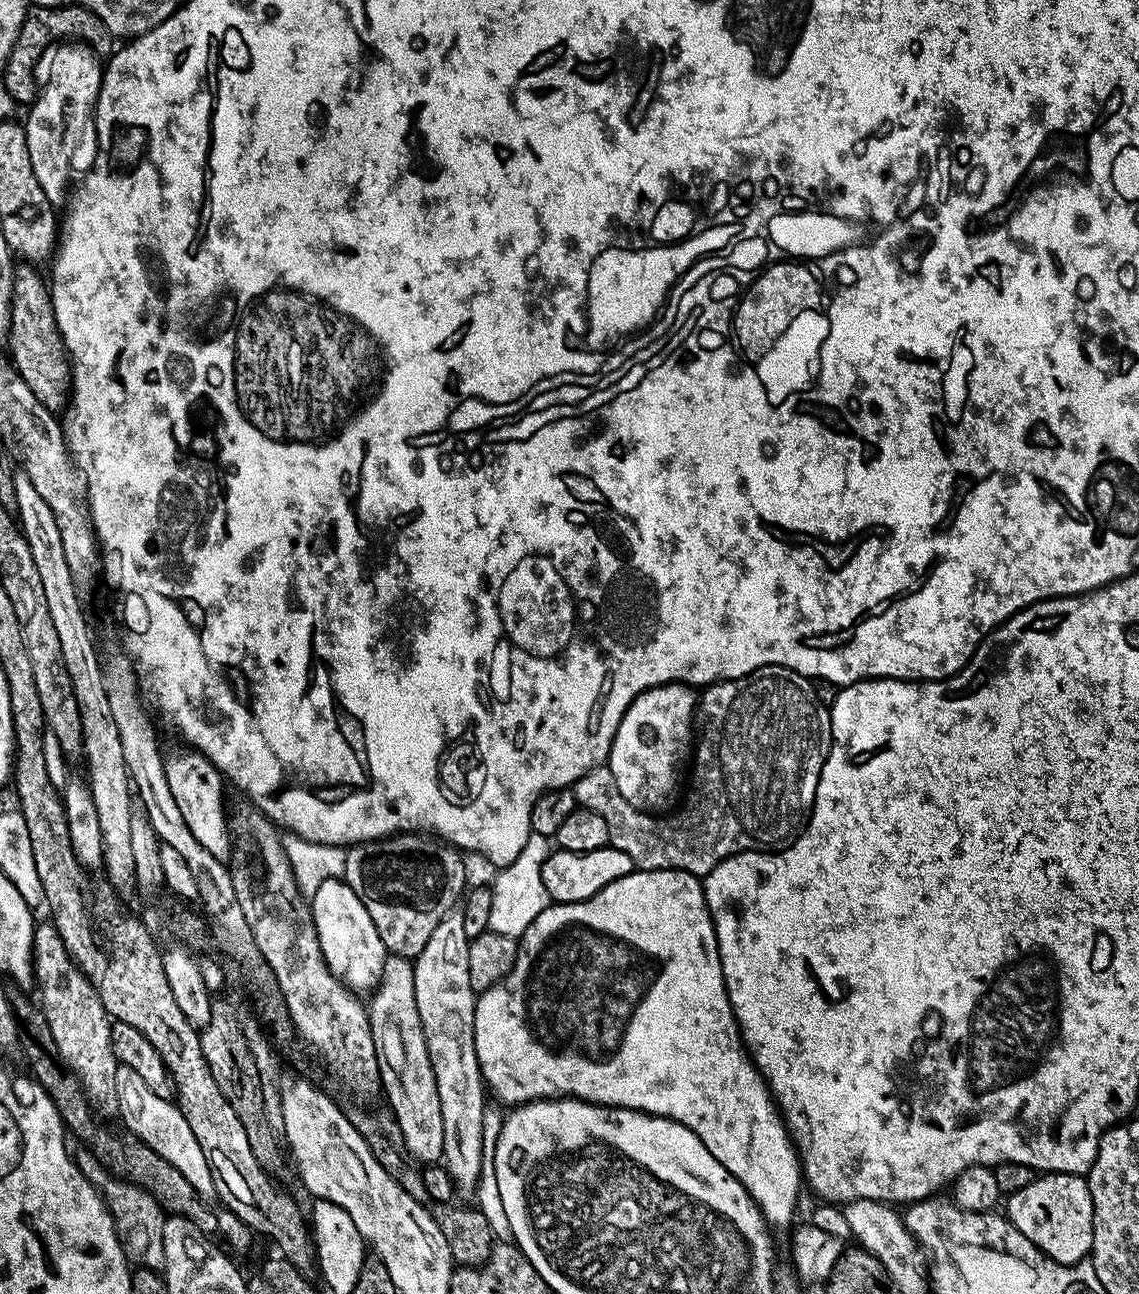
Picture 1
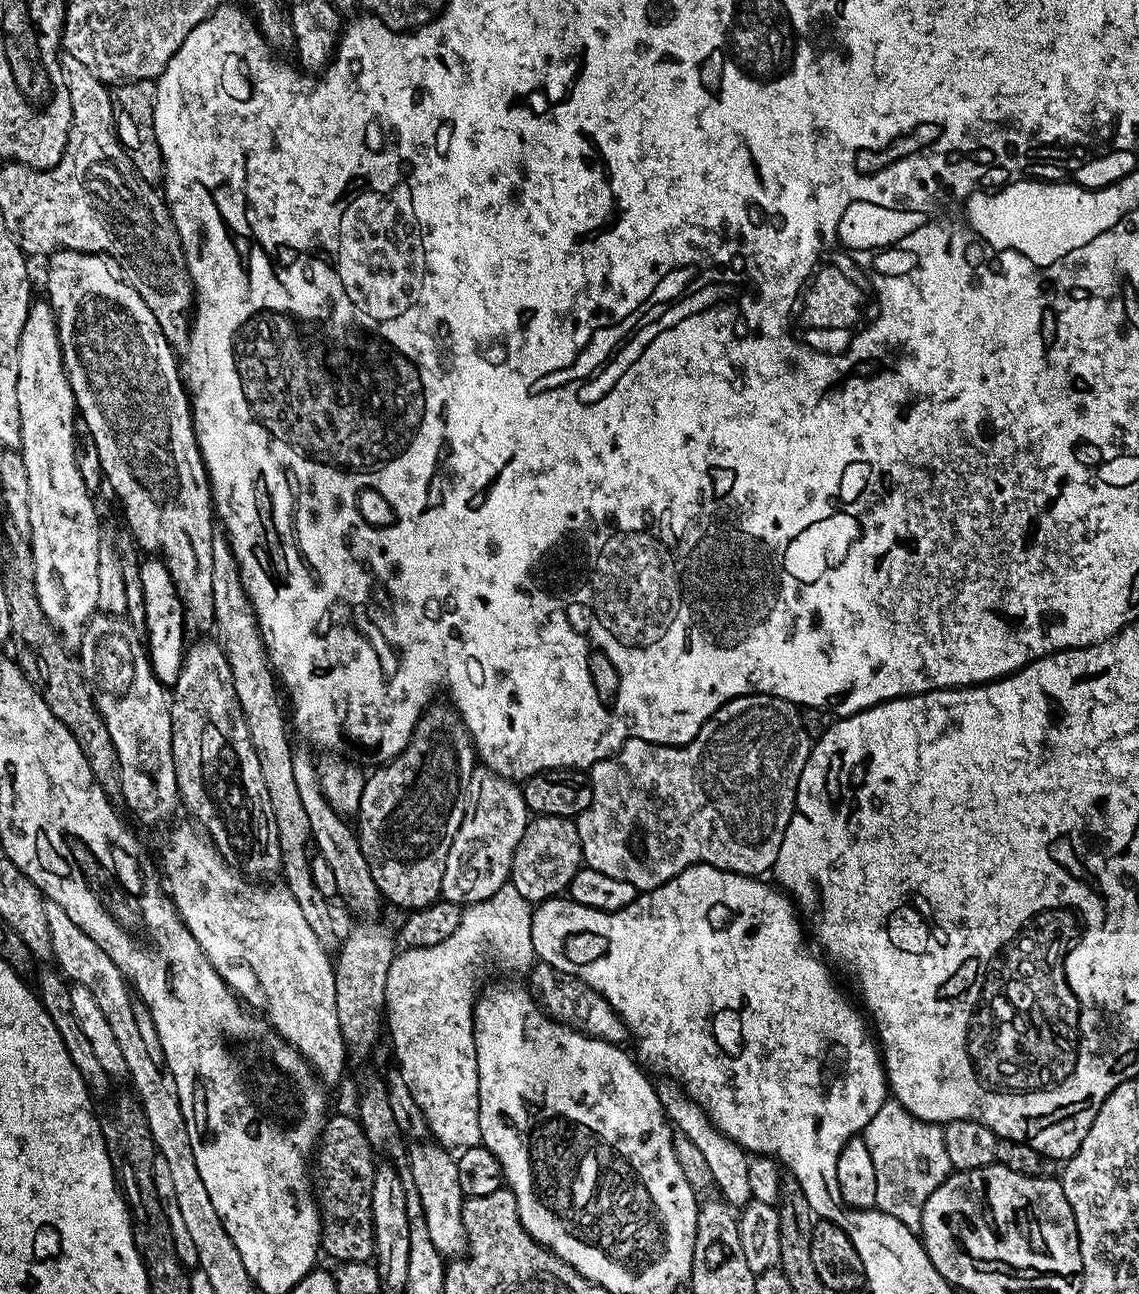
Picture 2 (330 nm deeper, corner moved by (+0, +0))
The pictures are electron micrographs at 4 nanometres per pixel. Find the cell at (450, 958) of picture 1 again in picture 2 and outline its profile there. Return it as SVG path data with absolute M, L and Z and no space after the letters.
M483 774L466 788L466 807L462 826L454 834L440 894L451 904L467 906L490 898L512 875L512 859L522 834L528 829L530 813L519 783L495 774Z

